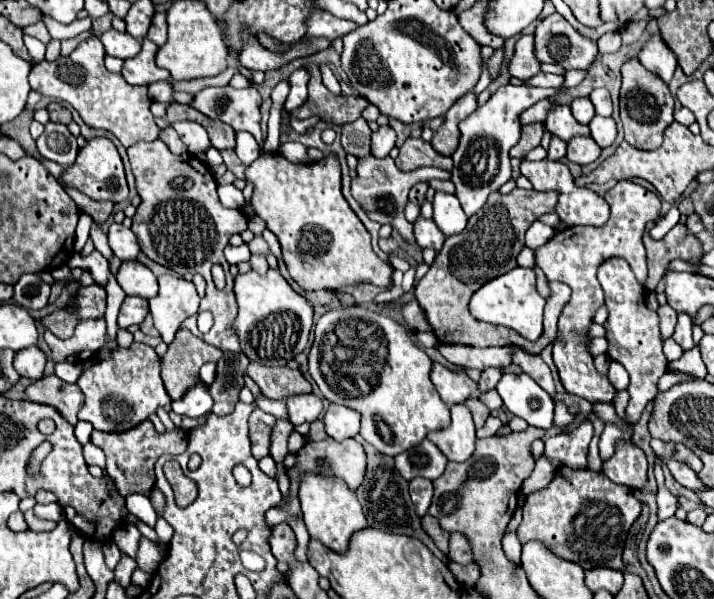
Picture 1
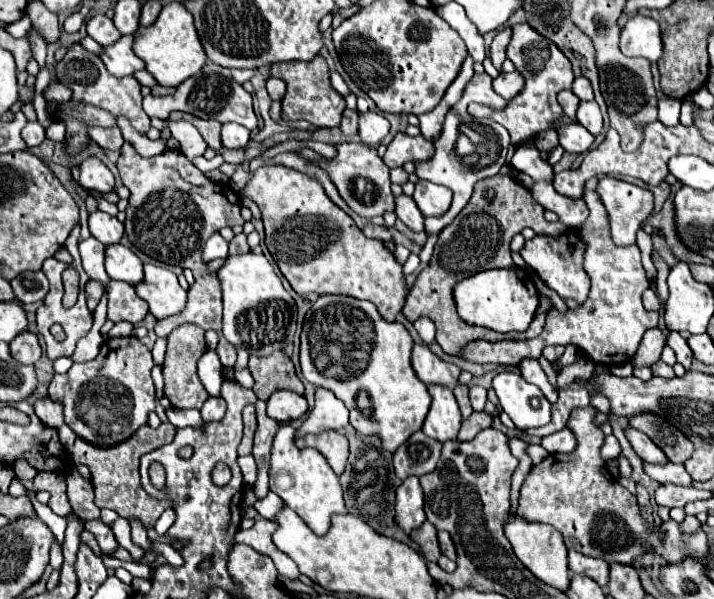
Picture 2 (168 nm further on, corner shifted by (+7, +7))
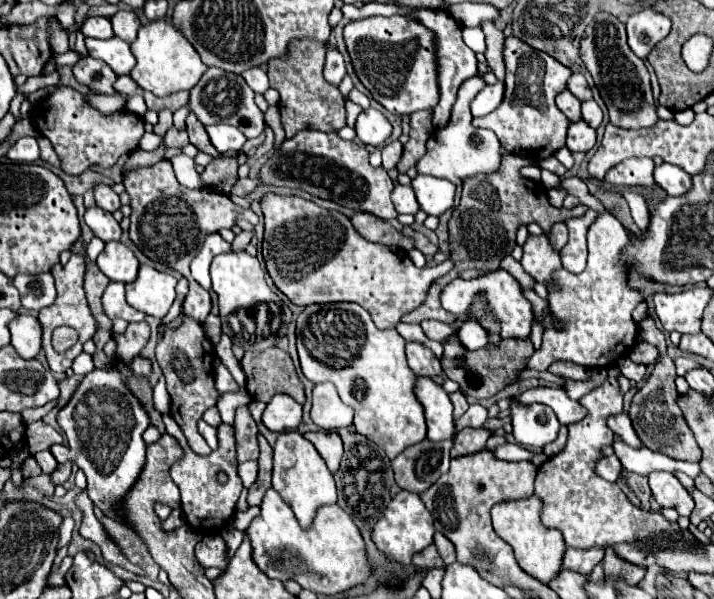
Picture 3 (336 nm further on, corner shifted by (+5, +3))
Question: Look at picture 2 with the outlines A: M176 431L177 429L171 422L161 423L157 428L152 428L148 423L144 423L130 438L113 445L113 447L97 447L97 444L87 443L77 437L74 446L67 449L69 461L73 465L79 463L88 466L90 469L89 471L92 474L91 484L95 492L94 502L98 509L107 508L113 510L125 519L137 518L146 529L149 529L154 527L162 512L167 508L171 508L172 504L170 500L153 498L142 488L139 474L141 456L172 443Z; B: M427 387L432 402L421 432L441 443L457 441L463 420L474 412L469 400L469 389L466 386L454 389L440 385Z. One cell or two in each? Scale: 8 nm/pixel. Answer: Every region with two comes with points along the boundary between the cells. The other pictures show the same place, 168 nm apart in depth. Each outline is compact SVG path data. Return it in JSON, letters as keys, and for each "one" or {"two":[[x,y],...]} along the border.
{"A":"one","B":{"two":[[453,389],[452,395],[463,419]]}}

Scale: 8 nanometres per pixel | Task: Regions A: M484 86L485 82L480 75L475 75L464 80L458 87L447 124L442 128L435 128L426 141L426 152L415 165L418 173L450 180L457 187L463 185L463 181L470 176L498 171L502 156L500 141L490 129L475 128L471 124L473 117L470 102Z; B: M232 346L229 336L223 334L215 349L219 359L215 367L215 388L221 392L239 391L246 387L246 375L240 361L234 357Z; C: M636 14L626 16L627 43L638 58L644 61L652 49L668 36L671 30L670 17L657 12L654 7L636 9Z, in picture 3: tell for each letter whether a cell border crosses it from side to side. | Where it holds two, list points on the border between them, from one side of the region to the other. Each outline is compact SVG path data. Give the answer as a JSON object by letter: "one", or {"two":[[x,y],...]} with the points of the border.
{"A":"one","B":{"two":[[219,363],[229,371],[229,374],[240,389]]},"C":"one"}

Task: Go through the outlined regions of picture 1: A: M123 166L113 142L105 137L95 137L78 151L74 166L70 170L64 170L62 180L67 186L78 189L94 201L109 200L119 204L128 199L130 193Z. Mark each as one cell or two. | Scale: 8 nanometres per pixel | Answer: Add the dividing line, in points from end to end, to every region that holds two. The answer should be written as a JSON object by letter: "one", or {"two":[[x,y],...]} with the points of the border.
{"A":"one"}

